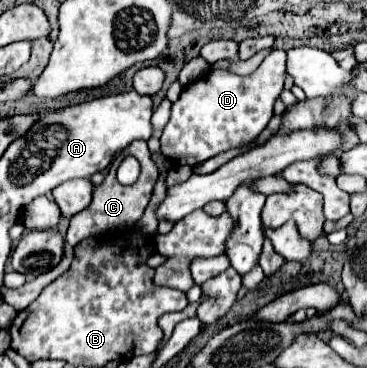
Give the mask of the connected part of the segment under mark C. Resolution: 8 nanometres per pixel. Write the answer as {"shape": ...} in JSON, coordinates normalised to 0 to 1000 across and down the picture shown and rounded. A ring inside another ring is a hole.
{"shape":[[[373,380],[362,391],[351,391],[351,402],[341,402],[341,413],[319,418],[308,429],[308,446],[297,451],[292,462],[292,478],[281,489],[281,500],[259,505],[253,511],[253,543],[248,554],[204,582],[193,592],[193,614],[183,625],[183,663],[188,668],[204,668],[215,652],[226,647],[243,647],[243,641],[270,641],[270,636],[302,636],[302,630],[330,630],[330,625],[346,625],[351,614],[362,614],[384,587],[390,587],[390,571],[411,538],[411,522],[422,511],[422,495],[433,484],[433,467],[428,467],[428,451],[422,440],[411,435],[411,413],[401,402],[401,386],[395,380]],[[341,424],[368,424],[384,446],[384,473],[379,473],[379,489],[362,500],[362,505],[330,505],[319,489],[313,489],[313,467],[319,467],[319,451],[330,446],[330,435]]]}

